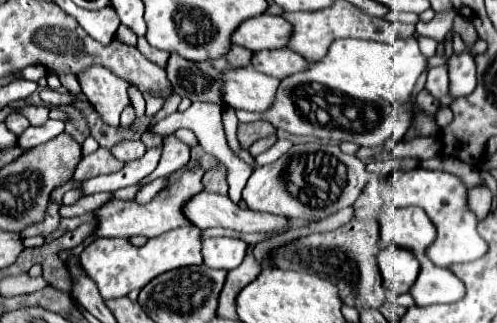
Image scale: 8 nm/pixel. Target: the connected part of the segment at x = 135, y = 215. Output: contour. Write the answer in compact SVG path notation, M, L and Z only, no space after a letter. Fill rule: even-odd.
M203 169L197 171L175 171L173 173L173 183L169 183L169 187L165 187L165 191L161 191L161 195L157 195L157 199L153 199L153 203L147 205L137 205L133 201L109 201L103 207L99 207L97 213L97 231L95 235L101 237L131 237L131 235L145 235L145 237L159 237L171 229L177 227L187 227L191 225L189 219L185 219L183 215L183 207L189 199L193 199L197 193L201 193L203 187Z

